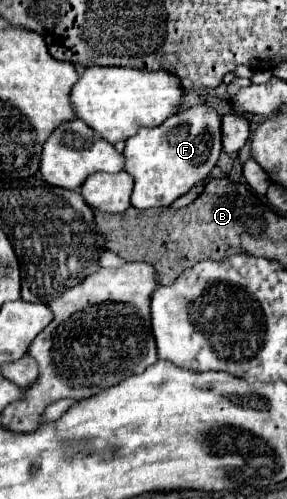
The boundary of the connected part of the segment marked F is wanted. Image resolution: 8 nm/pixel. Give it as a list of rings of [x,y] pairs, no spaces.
[[[207,104],[177,112],[157,128],[139,130],[123,152],[125,170],[135,178],[131,206],[139,210],[171,206],[213,170],[221,150],[221,116]]]

